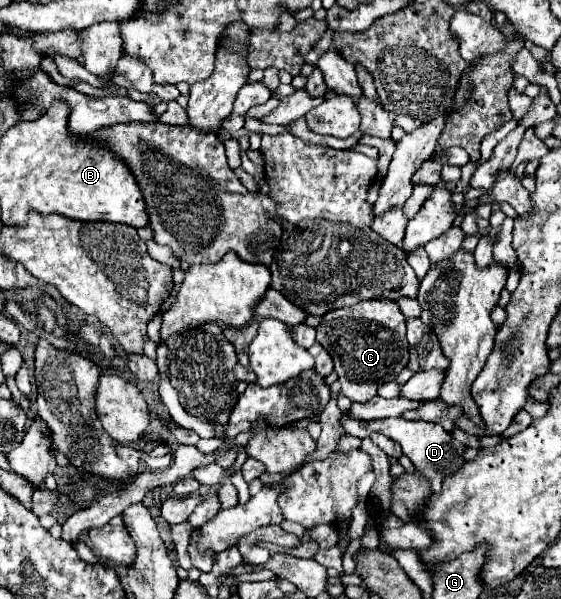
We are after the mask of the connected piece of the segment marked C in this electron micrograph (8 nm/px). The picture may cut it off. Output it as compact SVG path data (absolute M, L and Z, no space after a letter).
M386 298L360 300L354 306L330 310L316 326L316 342L332 356L342 394L352 402L368 402L376 396L376 388L394 380L408 364L406 318L396 302Z

